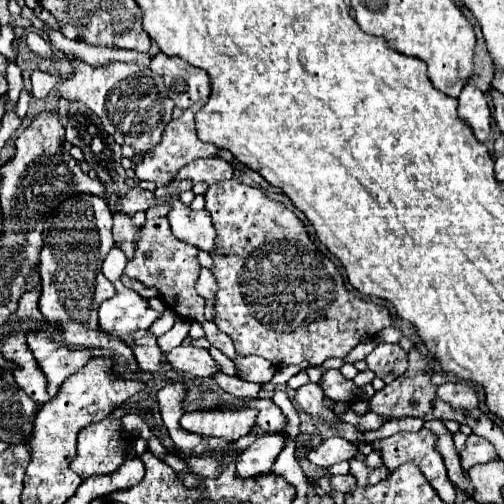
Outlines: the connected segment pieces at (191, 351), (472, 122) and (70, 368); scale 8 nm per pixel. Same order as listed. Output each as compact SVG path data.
M176 346L170 352L164 354L166 362L180 372L192 374L192 376L212 376L220 370L220 366L212 360L208 350L194 348L194 346Z
M466 84L458 96L458 114L468 122L474 136L484 142L490 134L490 108L484 94L476 88Z
M44 332L28 334L28 346L30 346L40 370L48 378L50 396L56 396L60 384L68 376L78 372L86 364L86 360L92 356L90 352L80 352L80 350L68 348L62 340L54 342Z

